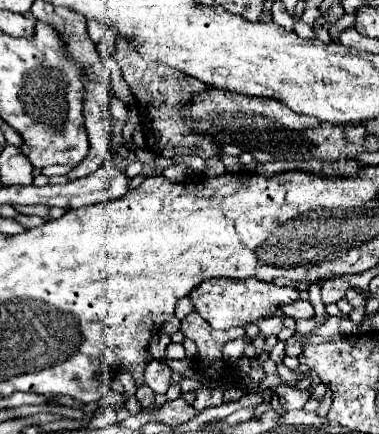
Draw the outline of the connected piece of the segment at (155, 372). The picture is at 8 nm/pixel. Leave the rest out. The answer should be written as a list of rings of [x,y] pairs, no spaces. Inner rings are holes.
[[[152,360],[148,366],[146,366],[146,372],[144,372],[144,378],[146,378],[146,384],[156,392],[156,394],[166,394],[170,384],[172,384],[172,370],[166,362],[158,362],[158,360]]]

